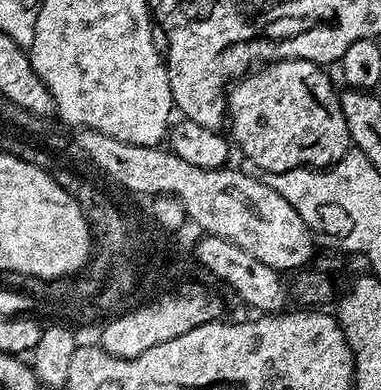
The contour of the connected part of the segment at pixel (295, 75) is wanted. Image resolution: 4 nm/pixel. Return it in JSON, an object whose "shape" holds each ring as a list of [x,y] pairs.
{"shape":[[[276,60],[263,65],[247,76],[237,79],[228,93],[227,119],[232,124],[231,139],[240,147],[240,152],[265,172],[289,172],[295,168],[323,170],[338,163],[350,150],[352,139],[348,133],[346,114],[340,105],[340,92],[332,85],[321,65],[309,60]]]}

